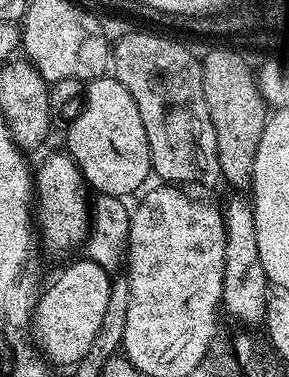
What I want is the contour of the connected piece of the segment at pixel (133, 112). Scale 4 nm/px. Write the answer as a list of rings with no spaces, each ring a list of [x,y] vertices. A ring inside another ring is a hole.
[[[106,74],[88,81],[83,103],[72,120],[67,151],[94,193],[129,198],[132,192],[140,193],[146,187],[145,179],[151,176],[147,130],[143,130],[135,98],[116,78]]]

